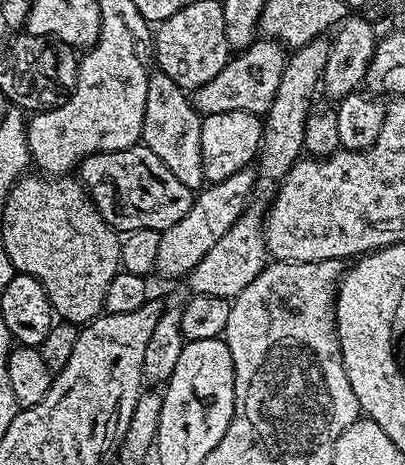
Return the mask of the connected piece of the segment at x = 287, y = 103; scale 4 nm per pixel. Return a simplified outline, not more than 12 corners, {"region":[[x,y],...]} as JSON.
{"region":[[331,43],[285,63],[254,199],[188,273],[195,295],[234,298],[269,259],[266,209],[304,152]]}

